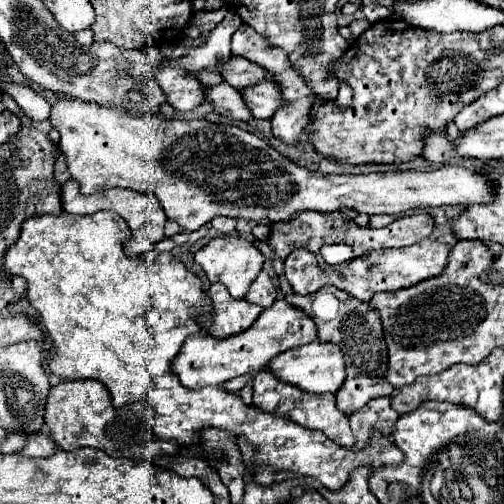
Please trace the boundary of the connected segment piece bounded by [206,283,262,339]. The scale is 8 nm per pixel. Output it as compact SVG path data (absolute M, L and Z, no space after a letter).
M214 283L208 289L208 295L212 297L212 311L214 311L214 321L206 325L206 331L212 337L226 339L232 335L238 335L246 331L262 313L260 307L244 301L244 299L234 299L230 297L228 289L220 283Z

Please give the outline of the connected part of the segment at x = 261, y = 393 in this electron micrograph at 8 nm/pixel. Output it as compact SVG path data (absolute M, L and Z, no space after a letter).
M262 369L254 375L252 381L254 387L254 401L252 405L264 413L272 413L272 415L284 415L286 419L306 427L306 429L314 429L324 433L328 439L332 439L334 443L342 445L342 447L352 447L354 445L354 435L350 431L348 425L348 417L336 407L336 397L332 393L322 393L322 395L314 395L308 391L302 391L300 387L288 385L284 381L280 381L278 377L274 377L272 371Z

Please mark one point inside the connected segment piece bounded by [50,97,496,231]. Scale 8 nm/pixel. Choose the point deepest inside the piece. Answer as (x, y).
(196, 169)

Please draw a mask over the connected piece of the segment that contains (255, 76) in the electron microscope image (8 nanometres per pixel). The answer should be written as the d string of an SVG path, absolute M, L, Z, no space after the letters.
M230 57L228 65L224 65L222 77L232 87L244 89L244 87L256 85L258 81L264 81L266 79L266 71L260 65L248 61L244 57Z

